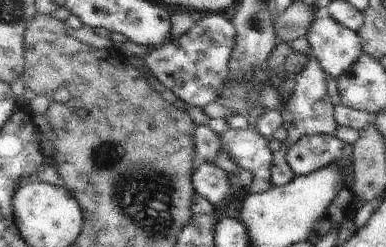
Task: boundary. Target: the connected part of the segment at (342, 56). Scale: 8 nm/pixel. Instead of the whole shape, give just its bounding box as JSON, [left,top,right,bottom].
[306,17,363,77]

